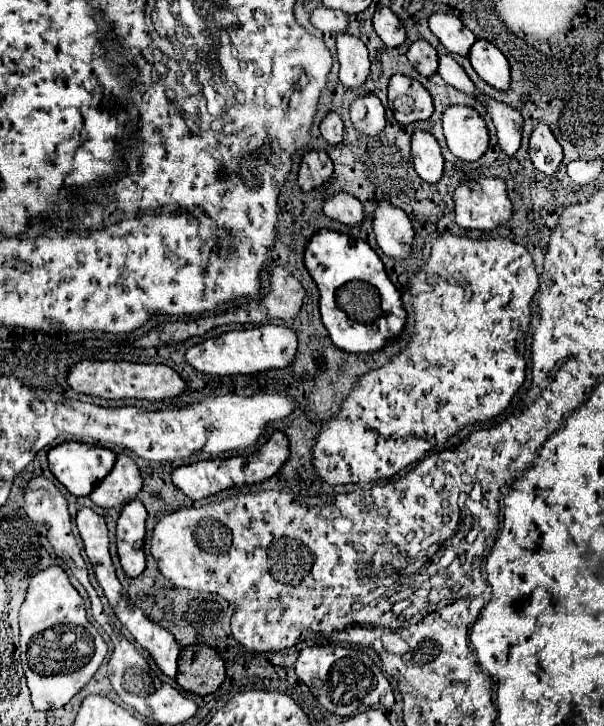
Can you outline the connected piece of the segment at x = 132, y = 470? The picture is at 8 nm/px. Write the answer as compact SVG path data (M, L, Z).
M116 454L114 468L110 474L90 492L90 500L96 506L112 508L116 504L126 504L142 488L142 476L134 460L126 454Z

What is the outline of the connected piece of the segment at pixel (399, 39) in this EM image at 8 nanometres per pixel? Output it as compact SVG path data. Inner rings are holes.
M378 8L374 12L374 30L376 34L382 38L382 42L390 48L400 46L406 40L404 34L404 26L400 22L400 18L390 10L390 8Z

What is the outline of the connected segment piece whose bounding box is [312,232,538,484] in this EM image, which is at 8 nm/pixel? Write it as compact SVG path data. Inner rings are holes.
M444 232L432 242L432 254L426 260L426 264L408 280L408 290L412 294L412 308L414 308L414 324L416 324L414 336L388 364L362 374L358 378L356 386L344 398L342 408L332 418L322 422L322 426L320 426L316 444L312 446L312 464L314 464L316 474L328 484L368 484L368 482L376 482L380 478L394 476L396 472L410 466L412 462L422 460L430 448L444 442L458 428L462 428L466 424L474 424L474 422L484 422L484 420L490 420L490 418L502 414L508 408L514 392L522 386L522 382L526 378L526 372L524 372L526 362L518 354L516 342L520 340L522 332L526 330L526 326L530 322L530 300L532 300L534 292L538 290L538 274L534 270L530 252L522 244L516 244L508 238L492 238L492 236L490 238L464 238L464 236Z

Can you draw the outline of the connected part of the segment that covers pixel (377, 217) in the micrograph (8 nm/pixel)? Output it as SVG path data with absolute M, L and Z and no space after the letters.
M384 200L376 202L372 228L376 234L378 246L386 256L390 258L410 256L412 242L414 242L414 228L404 210Z

